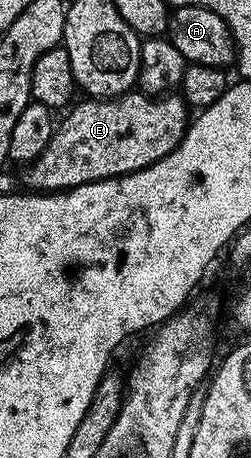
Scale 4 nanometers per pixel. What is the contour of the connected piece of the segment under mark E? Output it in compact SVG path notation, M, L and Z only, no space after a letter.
M130 92L120 94L118 98L90 97L85 101L89 102L78 101L68 111L70 114L62 122L60 119L56 123L53 135L45 145L45 151L24 167L25 182L29 185L26 187L30 191L60 192L88 182L98 182L101 178L115 178L119 174L129 174L133 170L147 168L177 147L181 137L185 135L186 126L191 121L190 107L186 106L184 98L173 92L164 96Z

